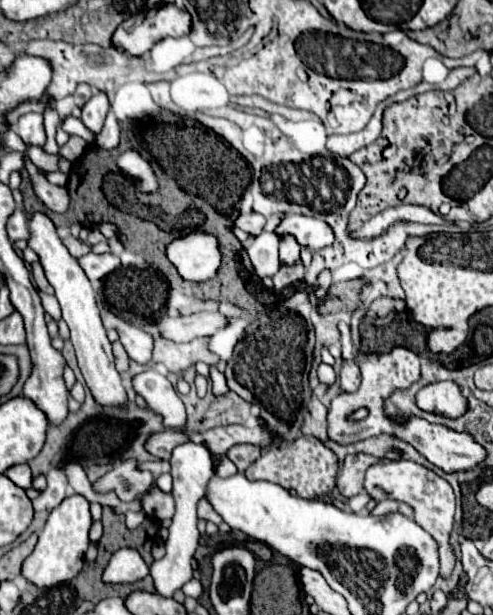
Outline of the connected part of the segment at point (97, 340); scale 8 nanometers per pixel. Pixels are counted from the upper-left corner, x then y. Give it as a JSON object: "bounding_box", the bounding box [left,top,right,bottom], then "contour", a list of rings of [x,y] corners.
{"bounding_box":[28,213,126,405],"contour":[[[34,213],[32,217],[28,217],[28,225],[30,225],[28,245],[40,255],[40,263],[46,271],[46,279],[56,291],[56,299],[62,307],[62,317],[70,327],[70,341],[76,349],[78,365],[82,369],[86,385],[90,387],[96,401],[102,401],[102,405],[122,405],[122,401],[126,401],[126,389],[114,367],[112,345],[106,337],[106,329],[100,319],[98,299],[96,299],[96,291],[92,283],[88,281],[80,263],[68,253],[68,249],[64,247],[64,243],[60,241],[54,229],[54,223],[46,215]]]}

